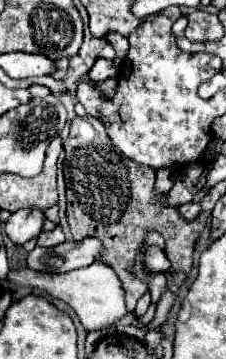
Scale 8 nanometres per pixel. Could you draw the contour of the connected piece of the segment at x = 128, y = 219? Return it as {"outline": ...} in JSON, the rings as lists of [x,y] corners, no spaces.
{"outline":[[[75,117],[71,121],[71,131],[63,147],[67,223],[71,227],[73,241],[81,241],[85,237],[97,237],[99,241],[103,241],[103,251],[97,255],[97,261],[109,265],[117,273],[117,277],[121,277],[127,313],[133,313],[135,303],[147,291],[147,285],[133,277],[133,273],[129,273],[129,267],[141,253],[147,229],[155,229],[165,239],[165,253],[171,265],[177,271],[189,273],[193,265],[193,245],[201,235],[205,223],[209,221],[209,213],[199,215],[195,221],[185,221],[179,217],[177,209],[163,207],[165,197],[157,199],[153,191],[155,171],[131,161],[129,157],[123,157],[119,149],[113,147],[103,125],[95,117]]]}

